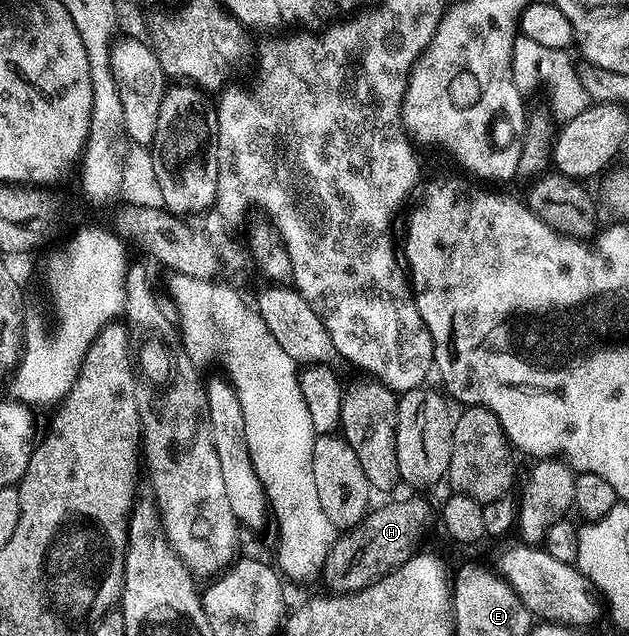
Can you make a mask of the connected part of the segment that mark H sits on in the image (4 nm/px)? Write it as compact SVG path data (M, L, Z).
M404 497L401 501L388 501L385 505L380 505L371 510L364 520L353 529L347 530L343 535L337 536L332 543L332 550L328 552L328 558L322 570L322 581L329 585L329 590L339 593L351 593L371 584L376 578L383 576L390 567L395 567L407 561L409 557L417 552L416 544L420 541L420 536L424 533L424 528L428 525L428 520L433 520L434 509L428 506L428 501L424 497Z

